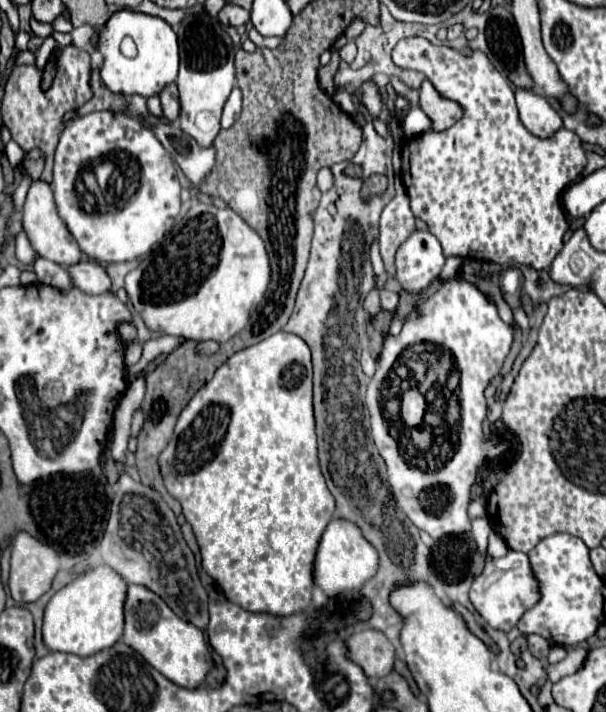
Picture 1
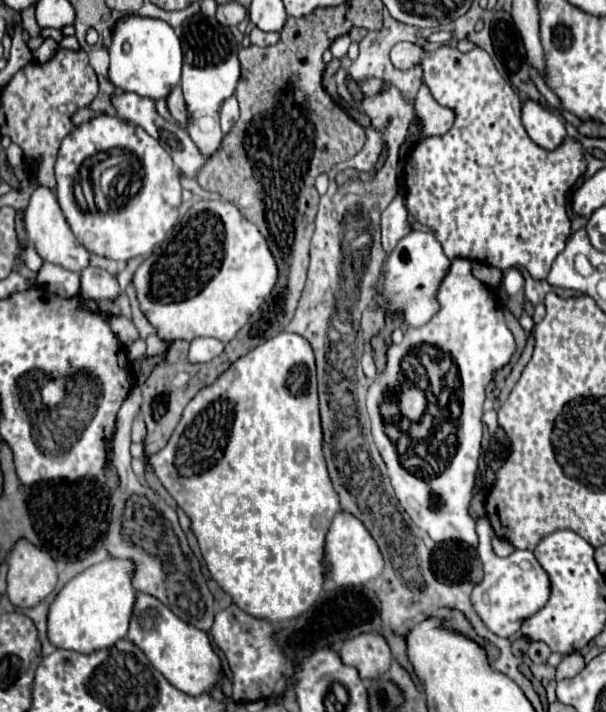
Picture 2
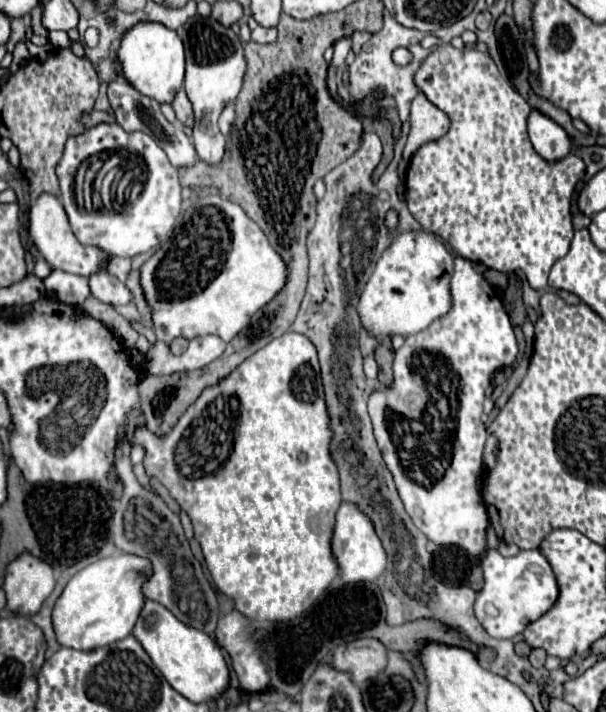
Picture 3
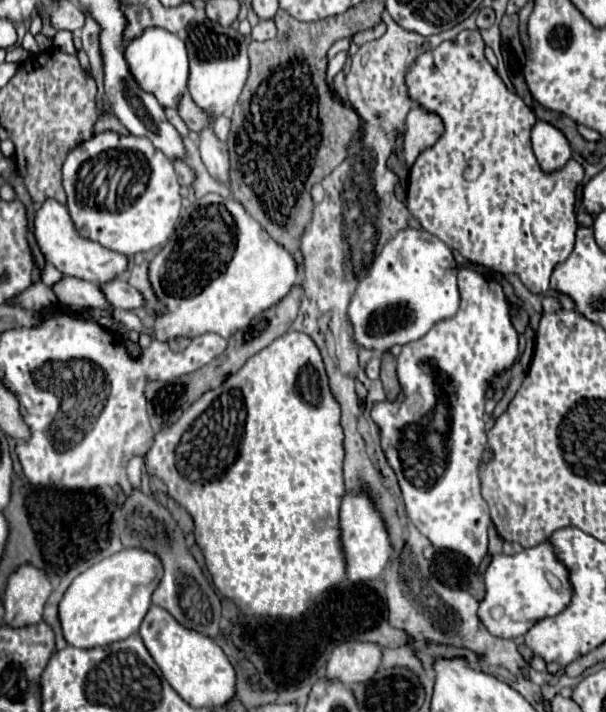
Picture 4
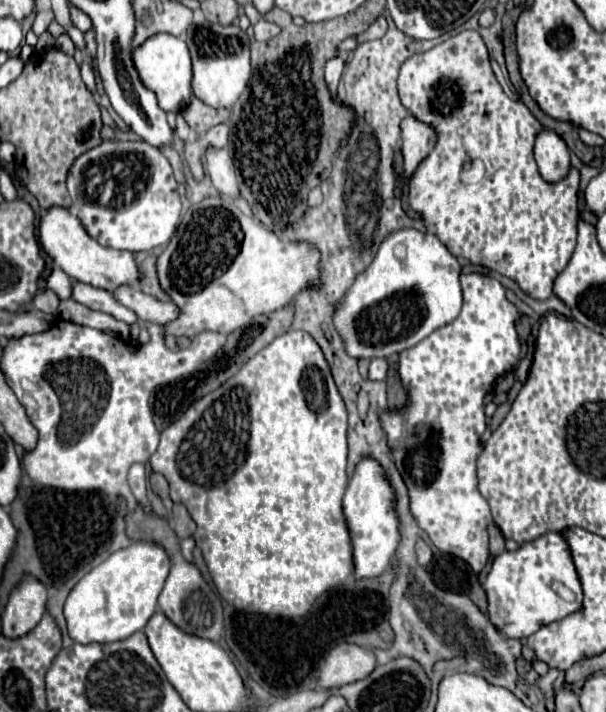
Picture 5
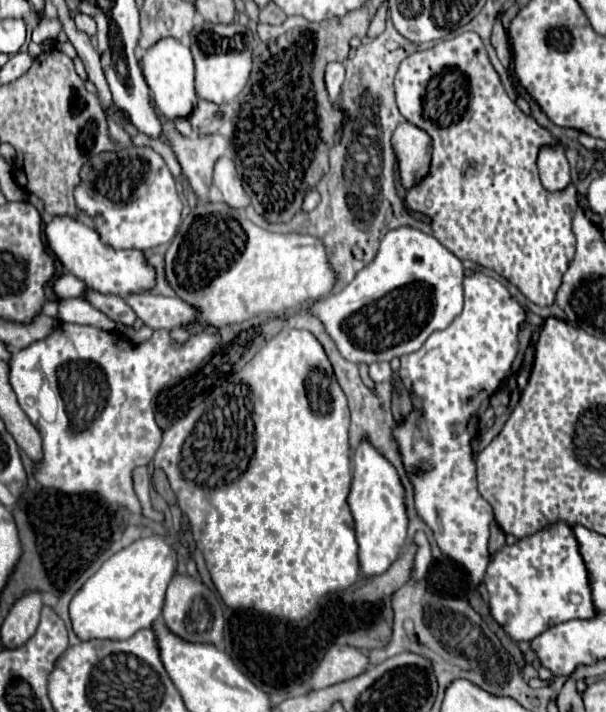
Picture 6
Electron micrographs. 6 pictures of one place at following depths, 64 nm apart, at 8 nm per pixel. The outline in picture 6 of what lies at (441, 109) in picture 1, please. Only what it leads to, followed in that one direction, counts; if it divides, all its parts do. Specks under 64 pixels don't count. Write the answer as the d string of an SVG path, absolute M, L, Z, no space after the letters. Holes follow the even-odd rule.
M402 122L392 136L392 144L400 164L398 168L400 168L402 186L408 190L418 180L422 180L422 176L426 176L430 170L432 140L428 132L424 132L422 128L410 122Z

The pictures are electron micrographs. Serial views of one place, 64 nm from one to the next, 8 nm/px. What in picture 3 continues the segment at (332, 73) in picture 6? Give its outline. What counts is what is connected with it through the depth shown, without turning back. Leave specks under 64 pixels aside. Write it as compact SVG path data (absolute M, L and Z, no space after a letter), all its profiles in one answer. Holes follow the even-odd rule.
M346 36L346 38L342 38L342 40L338 40L336 44L334 44L334 58L332 58L332 66L340 66L340 64L344 64L344 60L346 60L346 54L350 52L350 46L352 46L352 40Z

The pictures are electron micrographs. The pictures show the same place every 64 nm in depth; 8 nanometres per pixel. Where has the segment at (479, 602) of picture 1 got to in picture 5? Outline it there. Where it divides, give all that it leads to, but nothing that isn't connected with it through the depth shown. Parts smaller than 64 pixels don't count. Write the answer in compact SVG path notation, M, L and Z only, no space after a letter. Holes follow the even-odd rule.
M560 532L544 534L544 536L536 538L534 542L522 544L514 552L502 552L500 556L496 556L492 560L492 568L490 568L488 576L486 576L484 590L486 590L486 596L488 596L488 618L494 624L494 628L500 634L504 634L506 638L528 638L540 626L556 622L556 620L562 620L570 612L576 612L576 610L582 608L580 580L578 580L572 556L568 552L568 544L566 544L566 540L562 538ZM558 586L562 590L570 592L570 594L568 596L560 596L558 594Z

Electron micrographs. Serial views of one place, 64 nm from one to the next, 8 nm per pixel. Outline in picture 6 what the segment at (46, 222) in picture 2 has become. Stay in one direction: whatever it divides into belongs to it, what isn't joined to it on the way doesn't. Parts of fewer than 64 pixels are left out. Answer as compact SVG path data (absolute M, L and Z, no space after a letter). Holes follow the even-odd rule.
M54 216L44 226L44 236L64 270L80 278L88 288L96 292L126 296L132 292L150 290L154 286L154 268L146 264L144 254L140 250L116 250L102 244L94 226L86 218Z

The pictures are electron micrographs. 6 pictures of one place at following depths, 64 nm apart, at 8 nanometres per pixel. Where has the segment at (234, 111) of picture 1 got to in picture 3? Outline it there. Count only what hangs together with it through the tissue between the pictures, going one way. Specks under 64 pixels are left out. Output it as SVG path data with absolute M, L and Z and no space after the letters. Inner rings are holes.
M228 104L228 106L224 108L224 112L220 114L220 130L222 130L222 134L226 134L226 136L228 136L228 132L230 132L232 124L234 124L234 118L236 118L234 104Z

